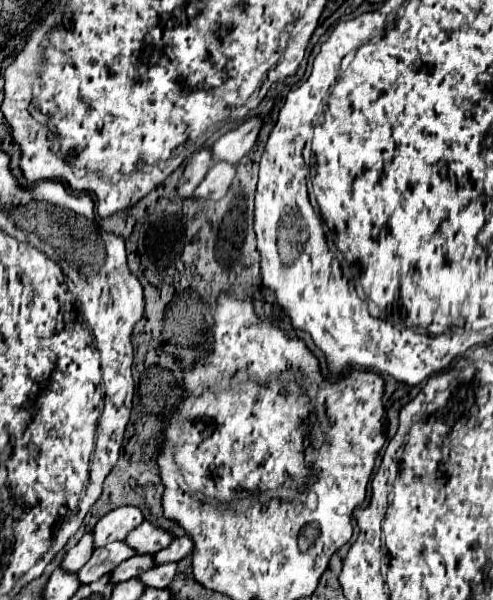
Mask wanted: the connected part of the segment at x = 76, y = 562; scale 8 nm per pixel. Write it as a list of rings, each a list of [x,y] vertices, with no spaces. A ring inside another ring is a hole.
[[[87,532],[73,548],[69,548],[67,554],[65,554],[65,558],[63,558],[63,562],[59,564],[59,568],[65,570],[65,572],[69,572],[69,574],[77,572],[89,560],[89,554],[93,552],[91,538],[93,538],[91,532]]]

